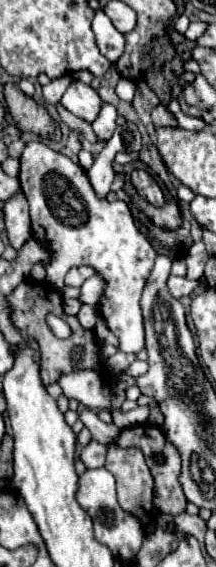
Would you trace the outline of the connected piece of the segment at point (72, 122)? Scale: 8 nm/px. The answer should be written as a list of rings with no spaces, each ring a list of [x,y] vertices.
[[[57,104],[57,112],[59,112],[61,120],[63,120],[69,128],[73,128],[73,130],[81,132],[89,142],[93,142],[93,128],[91,128],[91,124],[89,124],[89,122],[81,120],[81,118],[77,118],[77,116],[73,116],[73,114],[69,114],[69,110],[65,110],[61,104]]]

